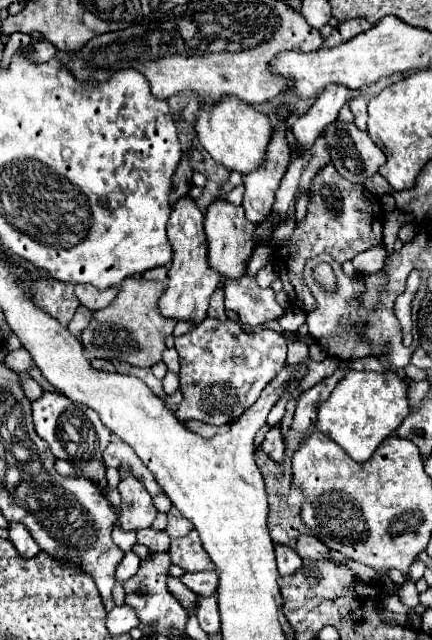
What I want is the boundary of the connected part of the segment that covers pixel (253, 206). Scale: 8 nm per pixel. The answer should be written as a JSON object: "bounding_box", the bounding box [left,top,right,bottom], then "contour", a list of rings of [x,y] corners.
{"bounding_box":[244,123,290,223],"contour":[[[280,123],[274,129],[272,141],[266,151],[266,161],[260,171],[252,171],[252,175],[244,175],[244,211],[252,223],[260,223],[260,219],[268,217],[268,211],[274,203],[276,187],[290,163],[290,149],[286,143],[286,131]]]}

